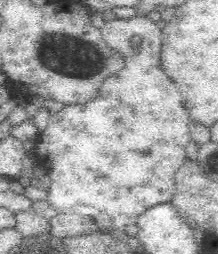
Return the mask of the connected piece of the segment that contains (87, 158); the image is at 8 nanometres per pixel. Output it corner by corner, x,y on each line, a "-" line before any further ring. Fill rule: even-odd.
132,16
127,19
116,18
105,22
101,27
101,34
103,35
104,41
110,45
110,48
124,52
124,56
128,58
126,67
124,67
122,71
118,71
116,75
108,77
108,79
101,84
100,93
97,93
92,101
88,101
88,103
84,103
84,105
80,105
80,103
76,105
66,105
64,109
60,109
58,113
51,115
48,126
39,133
36,139
36,145
33,152
35,160
46,166
46,175
48,177
48,182
46,184
46,199
48,203
52,204
52,207
58,214
88,215
88,217
94,220
96,227
98,227
100,231
116,232
123,237
132,236
134,238
137,233
137,218
139,215
151,210
154,206
168,203
173,198
174,191
176,190
176,172
189,158
189,155
186,155
186,147
188,147
188,143
190,143
190,133
188,133
190,121
188,121
188,111
186,111
184,105
182,105
180,93
176,91
174,83
160,71
160,43
162,43
162,41
160,41
160,35
162,35
162,30
156,26
155,22
152,22
147,16
-
134,35
140,35
142,37
142,44
140,44
140,49
138,49
138,51
129,50
129,44

